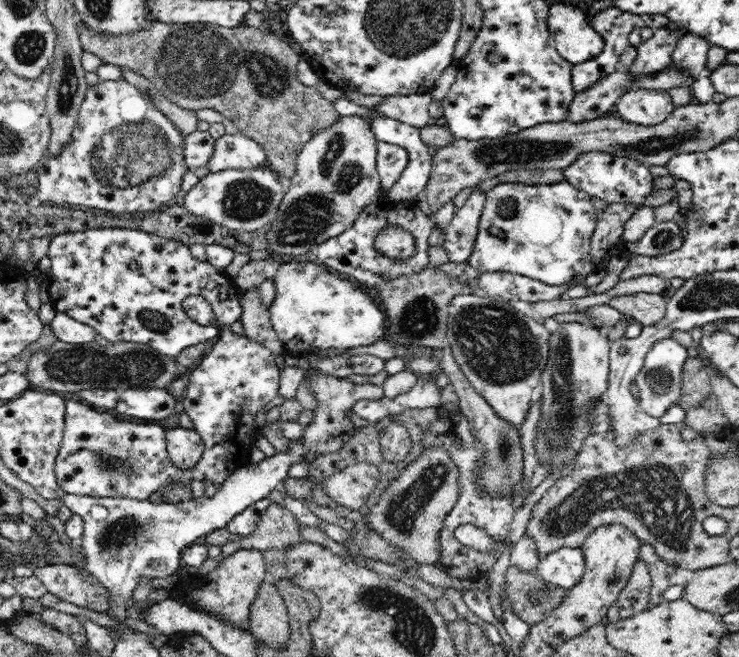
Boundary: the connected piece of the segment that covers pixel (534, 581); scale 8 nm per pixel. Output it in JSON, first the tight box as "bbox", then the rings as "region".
{"bbox":[507,565,568,625],"region":[[[512,565],[507,569],[507,604],[528,625],[544,620],[552,608],[567,598],[568,590],[547,584],[532,571],[523,572]]]}

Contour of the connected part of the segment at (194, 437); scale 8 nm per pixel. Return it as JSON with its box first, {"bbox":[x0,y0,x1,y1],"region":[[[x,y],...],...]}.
{"bbox":[166,427,205,469],"region":[[[175,427],[167,431],[166,444],[168,457],[180,469],[191,469],[205,451],[203,437],[195,429]]]}

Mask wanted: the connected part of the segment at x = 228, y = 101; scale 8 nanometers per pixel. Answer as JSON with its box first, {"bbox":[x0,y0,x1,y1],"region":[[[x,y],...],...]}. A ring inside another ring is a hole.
{"bbox":[75,11,340,180],"region":[[[78,11],[75,12],[75,18],[80,26],[80,41],[84,51],[96,55],[103,64],[112,64],[144,76],[181,110],[196,112],[208,108],[220,112],[238,126],[239,134],[251,137],[256,144],[266,149],[268,165],[284,176],[284,180],[295,174],[297,153],[303,146],[317,132],[332,126],[340,117],[334,102],[324,99],[316,86],[306,87],[297,80],[301,52],[288,33],[281,37],[270,30],[256,30],[242,25],[225,28],[212,23],[166,24],[155,21],[150,28],[128,36],[105,36],[82,24]]]}

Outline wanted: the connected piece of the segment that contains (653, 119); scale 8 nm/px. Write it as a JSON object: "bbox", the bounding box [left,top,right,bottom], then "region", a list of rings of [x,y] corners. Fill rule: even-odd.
{"bbox":[614,89,675,126],"region":[[[636,89],[627,91],[614,110],[615,115],[629,123],[652,126],[672,116],[675,107],[666,91]]]}

